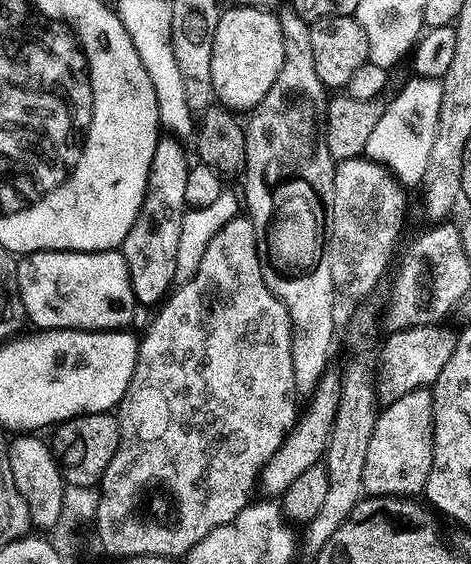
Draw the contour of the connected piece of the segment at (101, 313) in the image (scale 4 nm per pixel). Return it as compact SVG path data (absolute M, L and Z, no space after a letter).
M112 250L110 252L29 252L18 261L17 271L19 273L19 297L23 303L23 311L28 321L35 322L34 327L39 330L49 328L74 328L80 332L97 332L100 330L123 330L128 327L127 324L135 316L137 301L133 294L133 286L129 278L127 263L123 257L122 251Z

